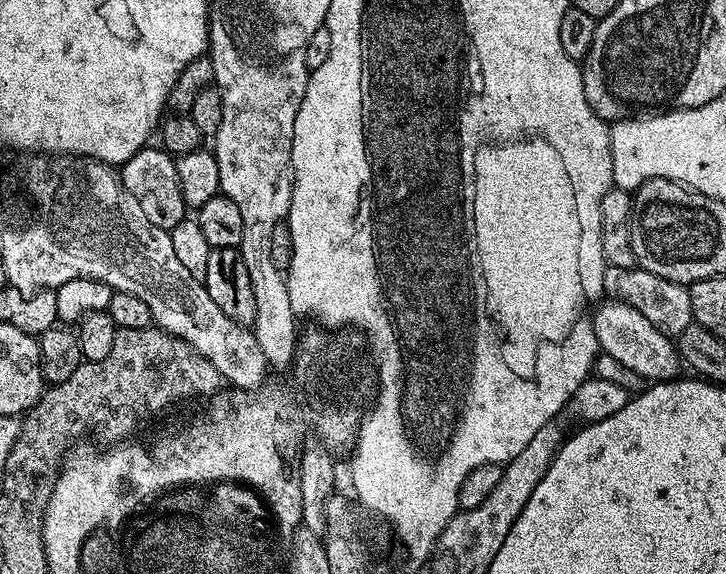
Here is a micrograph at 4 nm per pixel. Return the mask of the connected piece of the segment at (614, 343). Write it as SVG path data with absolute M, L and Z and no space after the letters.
M605 299L605 304L592 313L592 325L596 342L601 353L611 356L629 370L643 376L648 382L663 382L677 375L678 348L664 332L659 332L634 306L620 300Z

